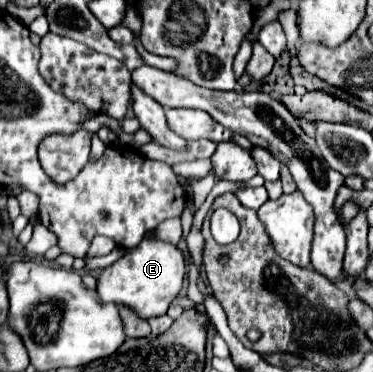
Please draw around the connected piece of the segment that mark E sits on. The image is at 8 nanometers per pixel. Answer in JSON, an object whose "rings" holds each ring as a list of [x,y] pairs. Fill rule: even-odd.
{"rings":[[[145,236],[137,248],[127,250],[123,258],[101,270],[97,278],[97,296],[103,304],[107,302],[123,304],[135,310],[139,318],[149,320],[167,312],[169,304],[177,298],[183,280],[185,280],[185,258],[181,250],[175,244],[149,240]]]}

